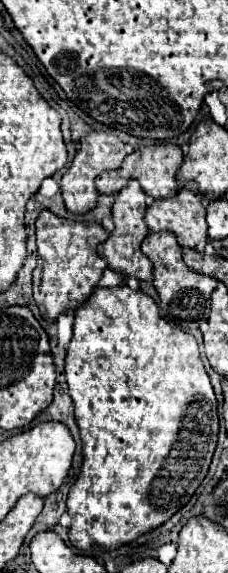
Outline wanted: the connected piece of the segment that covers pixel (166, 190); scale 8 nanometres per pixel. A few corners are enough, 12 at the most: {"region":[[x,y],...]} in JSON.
{"region":[[173,143],[143,145],[119,169],[95,179],[117,193],[129,179],[155,199],[179,191],[183,151]]}

